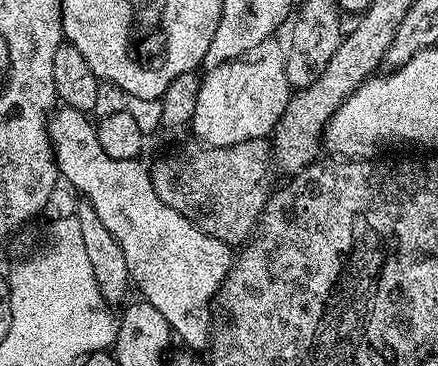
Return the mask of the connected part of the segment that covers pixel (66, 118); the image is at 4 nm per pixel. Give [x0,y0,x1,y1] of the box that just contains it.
[49,108,232,350]

